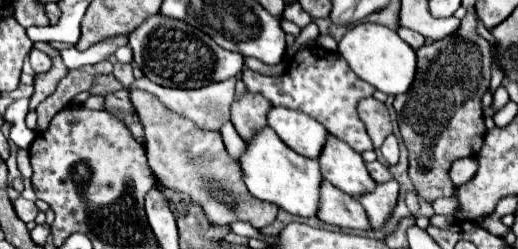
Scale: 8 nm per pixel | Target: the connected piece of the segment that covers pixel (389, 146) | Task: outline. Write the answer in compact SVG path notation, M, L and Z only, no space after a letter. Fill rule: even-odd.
M387 136L387 138L383 140L381 152L383 152L383 156L385 156L385 160L387 160L389 164L397 164L397 160L399 160L399 146L397 146L395 136Z

